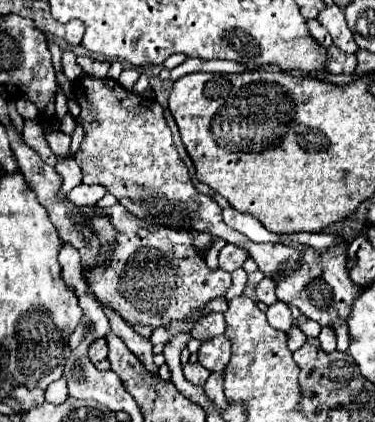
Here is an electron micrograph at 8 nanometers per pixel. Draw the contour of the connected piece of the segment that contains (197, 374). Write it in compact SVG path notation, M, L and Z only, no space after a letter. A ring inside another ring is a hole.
M195 362L195 364L185 364L185 366L183 366L183 374L185 374L185 378L187 378L191 384L195 384L195 386L203 386L211 372L205 370L199 362Z

